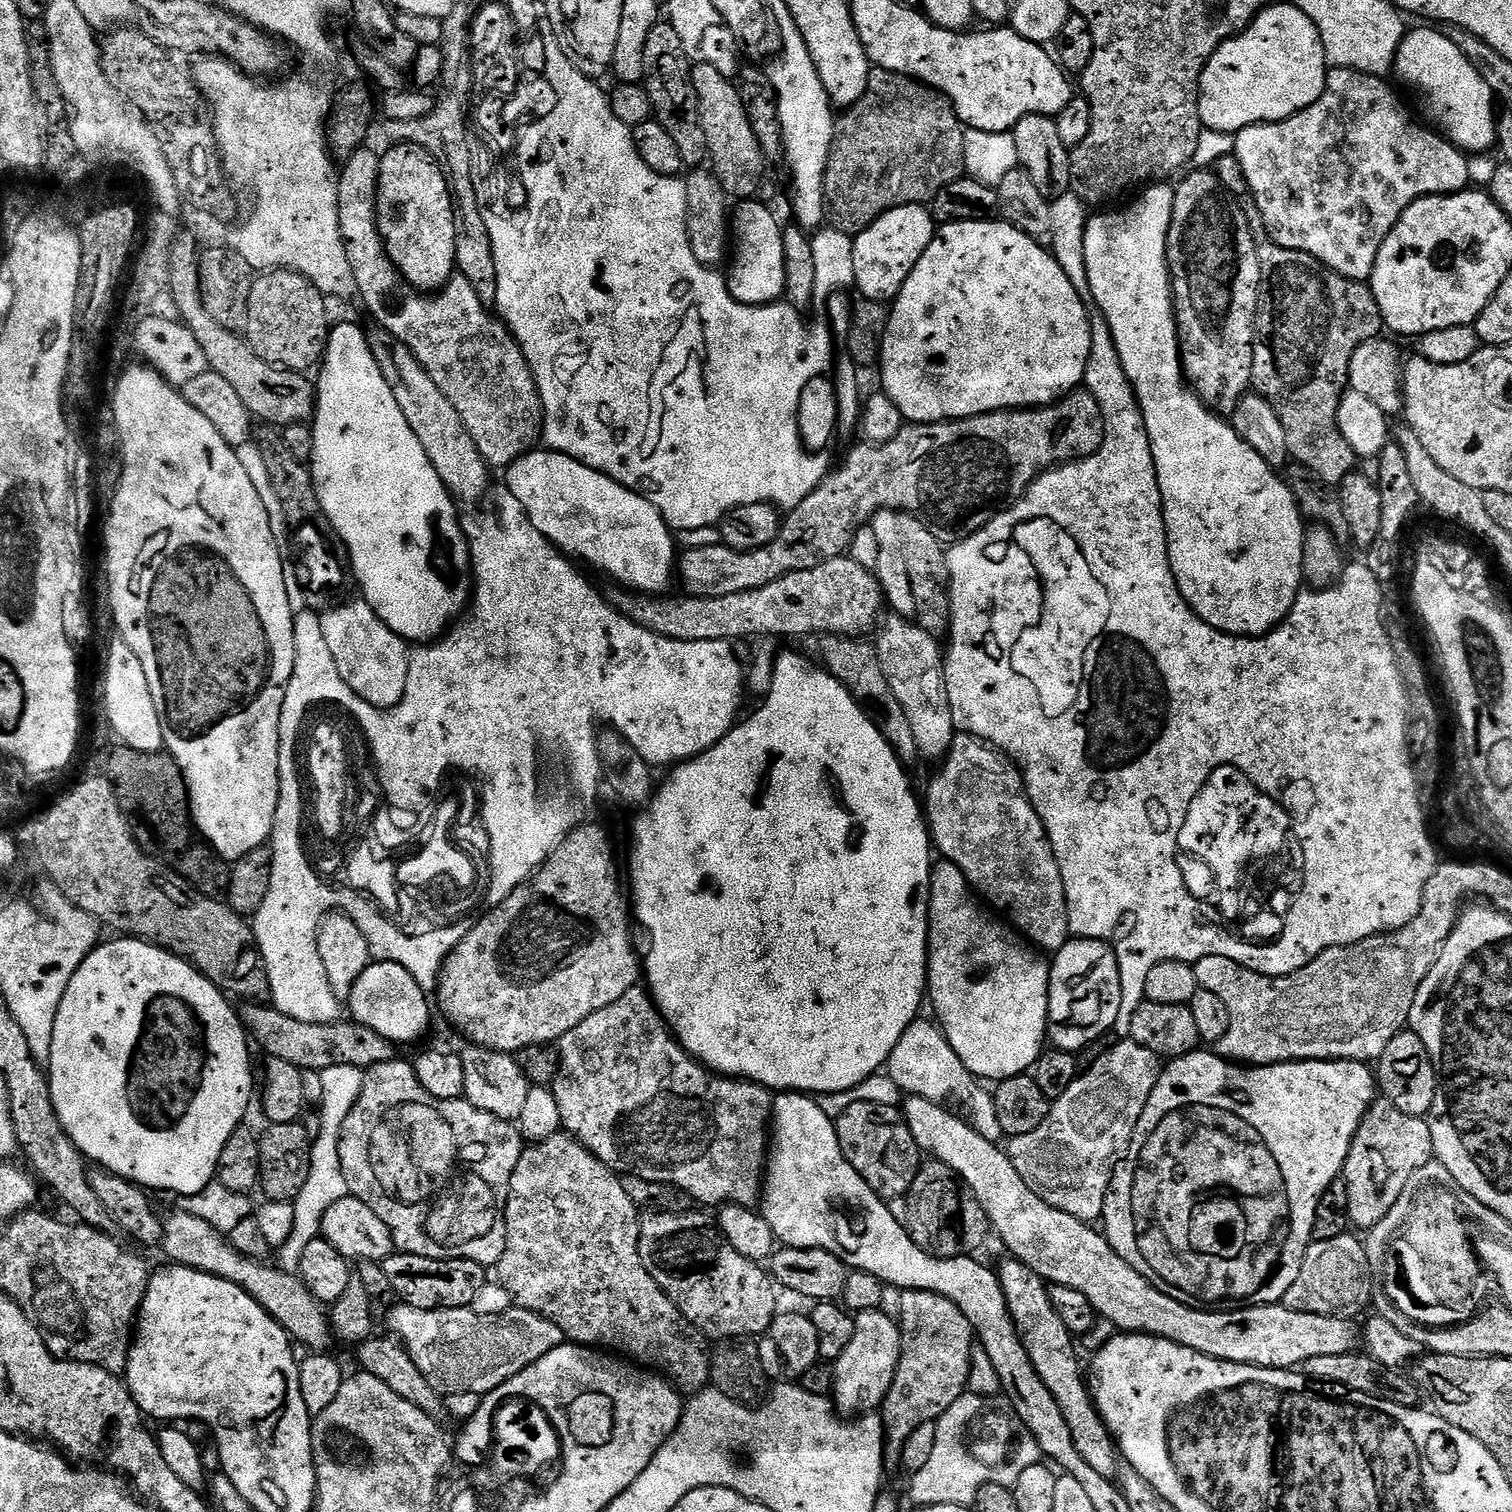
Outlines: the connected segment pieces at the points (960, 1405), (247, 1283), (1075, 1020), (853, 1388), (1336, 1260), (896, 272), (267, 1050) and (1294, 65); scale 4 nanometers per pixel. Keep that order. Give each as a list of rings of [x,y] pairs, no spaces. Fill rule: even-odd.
[[[979,1346],[972,1349],[972,1365],[970,1366],[970,1378],[968,1379],[967,1389],[970,1394],[960,1396],[958,1402],[954,1402],[954,1406],[950,1406],[950,1410],[946,1410],[939,1420],[935,1421],[937,1433],[930,1442],[929,1448],[932,1449],[929,1450],[928,1457],[924,1460],[924,1465],[912,1476],[912,1485],[908,1488],[908,1496],[920,1507],[920,1510],[927,1510],[930,1506],[962,1506],[967,1509],[969,1506],[975,1505],[978,1498],[978,1490],[982,1490],[982,1486],[988,1484],[978,1476],[978,1468],[972,1468],[974,1446],[968,1448],[968,1442],[972,1442],[972,1436],[970,1436],[972,1420],[970,1420],[968,1404],[976,1404],[976,1412],[974,1414],[976,1414],[978,1422],[980,1422],[980,1416],[984,1414],[980,1410],[992,1410],[992,1412],[1002,1412],[1002,1414],[1014,1414],[1016,1412],[1012,1403],[1003,1395],[998,1394],[1001,1391],[1001,1386],[997,1370],[994,1368],[994,1364],[986,1350]],[[978,1396],[992,1396],[992,1406],[982,1406],[978,1402]]]
[[[179,1210],[162,1224],[162,1249],[169,1261],[186,1268],[196,1268],[199,1272],[208,1272],[223,1280],[234,1282],[254,1297],[297,1345],[305,1344],[308,1350],[320,1354],[334,1344],[332,1326],[325,1309],[319,1300],[315,1300],[310,1290],[297,1275],[285,1272],[279,1267],[267,1268],[248,1256],[243,1256],[232,1244],[227,1244],[221,1232],[212,1228],[208,1222]]]
[[[1069,939],[1068,944],[1058,949],[1050,960],[1047,1039],[1051,1047],[1061,1052],[1080,1054],[1087,1044],[1115,1029],[1118,1010],[1122,1010],[1122,978],[1112,946],[1105,940]]]
[[[877,1310],[857,1312],[854,1319],[854,1338],[850,1338],[850,1346],[834,1361],[835,1376],[830,1393],[835,1411],[844,1418],[875,1413],[883,1405],[900,1361],[900,1326],[893,1317],[891,1320],[884,1310]]]
[[[1345,1234],[1338,1238],[1313,1240],[1309,1244],[1302,1270],[1298,1270],[1298,1278],[1294,1286],[1286,1290],[1282,1303],[1295,1312],[1357,1318],[1356,1316],[1363,1317],[1369,1311],[1367,1308],[1371,1300],[1372,1264],[1368,1261],[1368,1252],[1352,1234]]]
[[[922,204],[898,206],[882,214],[878,222],[854,238],[855,291],[860,291],[865,300],[895,301],[902,286],[906,286],[906,278],[910,278],[914,266],[918,266],[918,258],[922,258],[926,246],[936,237],[937,227],[931,211]]]
[[[244,1002],[241,1005],[238,1008],[240,1023],[250,1033],[251,1039],[264,1047],[263,1055],[282,1058],[282,1062],[290,1062],[290,1066],[298,1066],[301,1070],[322,1073],[330,1066],[354,1066],[367,1070],[397,1059],[397,1045],[382,1038],[382,1034],[374,1034],[370,1026],[357,1024],[351,1018],[339,1018],[326,1024],[300,1022],[280,1013],[276,1007],[263,1008],[265,1005],[260,1002]]]
[[[1274,2],[1264,8],[1252,19],[1252,24],[1245,32],[1231,36],[1210,58],[1210,62],[1202,70],[1200,79],[1200,122],[1209,132],[1241,132],[1255,124],[1273,124],[1279,120],[1290,118],[1306,106],[1318,102],[1324,93],[1326,78],[1330,65],[1322,38],[1318,34],[1318,26],[1306,18],[1302,10],[1298,10],[1290,2]]]

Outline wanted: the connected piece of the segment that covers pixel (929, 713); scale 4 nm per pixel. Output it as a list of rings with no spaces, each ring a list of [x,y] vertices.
[[[895,614],[889,617],[888,621],[885,619],[879,625],[880,637],[875,637],[874,640],[878,662],[882,662],[886,682],[890,682],[894,698],[898,698],[902,711],[910,721],[914,742],[918,742],[921,757],[925,761],[927,759],[943,761],[958,733],[954,726],[950,698],[946,690],[945,653],[942,651],[941,641],[935,636],[926,634],[926,630],[922,630],[919,624],[911,619]]]

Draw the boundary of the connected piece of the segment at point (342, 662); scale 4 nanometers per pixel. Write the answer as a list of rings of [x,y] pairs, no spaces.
[[[356,598],[353,604],[348,603],[340,602],[329,607],[321,622],[322,634],[326,638],[326,646],[330,646],[338,673],[354,694],[370,702],[370,706],[385,710],[398,706],[406,694],[409,645],[380,620],[376,611],[363,599]]]

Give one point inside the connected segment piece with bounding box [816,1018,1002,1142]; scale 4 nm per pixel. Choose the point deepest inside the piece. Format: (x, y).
(923, 1064)

